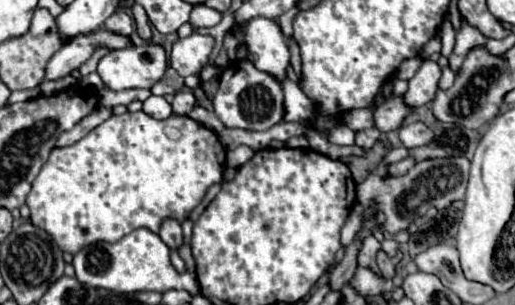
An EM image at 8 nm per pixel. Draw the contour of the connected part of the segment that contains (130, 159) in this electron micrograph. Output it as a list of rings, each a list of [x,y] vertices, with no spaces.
[[[142,111],[112,115],[78,143],[52,149],[50,159],[34,179],[26,205],[30,207],[30,219],[34,227],[44,229],[62,251],[76,253],[96,241],[120,241],[138,227],[146,227],[158,233],[160,223],[168,217],[182,223],[188,219],[190,211],[200,205],[208,187],[222,181],[224,167],[226,149],[218,135],[188,115],[172,113],[162,121]]]

